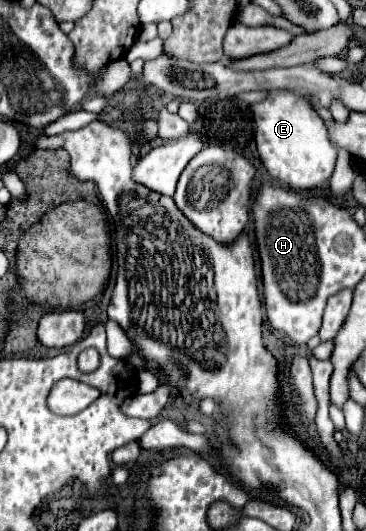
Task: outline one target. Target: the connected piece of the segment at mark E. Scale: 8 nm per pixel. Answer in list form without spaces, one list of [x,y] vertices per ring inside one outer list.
[[[280,90],[250,108],[256,120],[258,154],[274,182],[290,190],[314,190],[330,180],[336,164],[336,146],[328,140],[322,118],[302,96]]]

